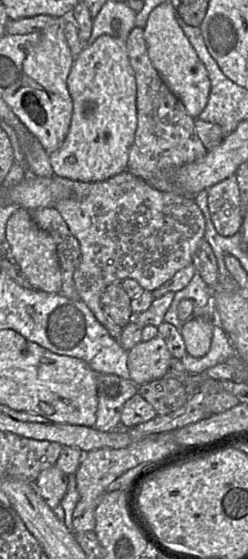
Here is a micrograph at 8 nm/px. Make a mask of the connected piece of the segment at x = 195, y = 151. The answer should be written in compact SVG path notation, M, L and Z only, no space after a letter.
M134 27L130 31L126 39L126 47L137 87L137 128L126 171L141 178L158 191L195 197L188 194L179 181L179 170L203 158L207 153L207 149L196 133L195 118L188 114L183 103L169 90L151 63L143 28Z

